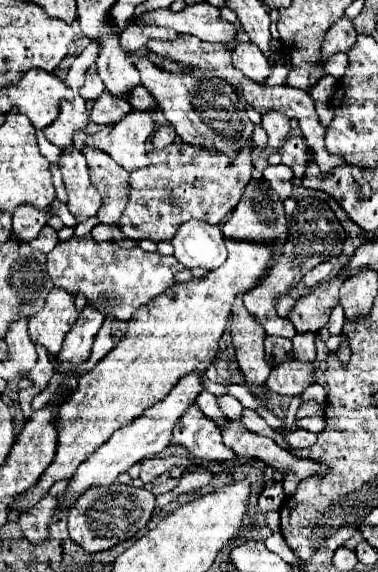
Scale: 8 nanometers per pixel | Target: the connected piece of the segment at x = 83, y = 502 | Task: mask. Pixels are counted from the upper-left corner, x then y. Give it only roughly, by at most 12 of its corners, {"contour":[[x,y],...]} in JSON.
{"contour":[[92,488],[68,510],[70,538],[90,554],[136,536],[156,496]]}

